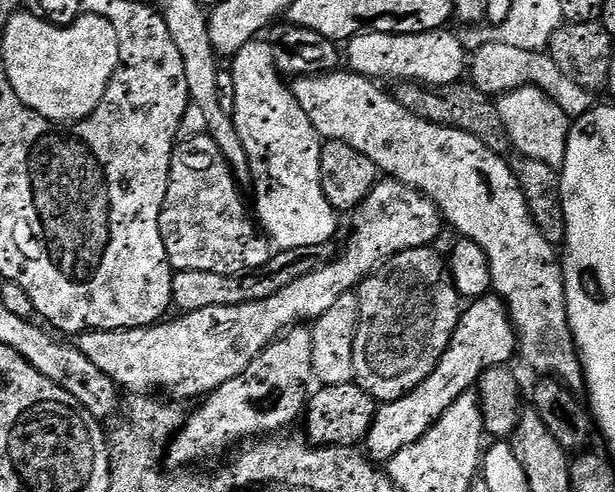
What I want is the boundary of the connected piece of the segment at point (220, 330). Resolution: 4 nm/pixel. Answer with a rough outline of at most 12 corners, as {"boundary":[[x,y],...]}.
{"boundary":[[377,179],[329,264],[262,302],[76,349],[129,393],[211,395],[392,257],[435,245],[436,203]]}

